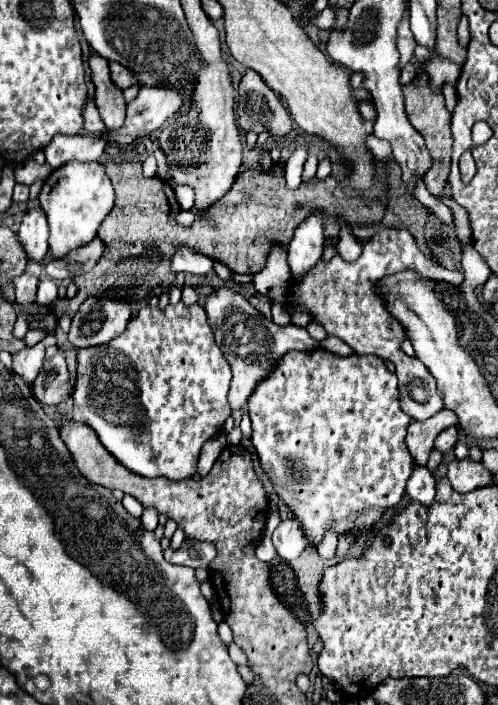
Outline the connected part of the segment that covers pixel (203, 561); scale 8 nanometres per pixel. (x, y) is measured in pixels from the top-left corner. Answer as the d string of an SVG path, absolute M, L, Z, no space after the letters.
M186 539L180 549L170 553L170 561L174 565L186 565L186 567L208 567L208 563L216 557L216 547L206 541L194 541Z

